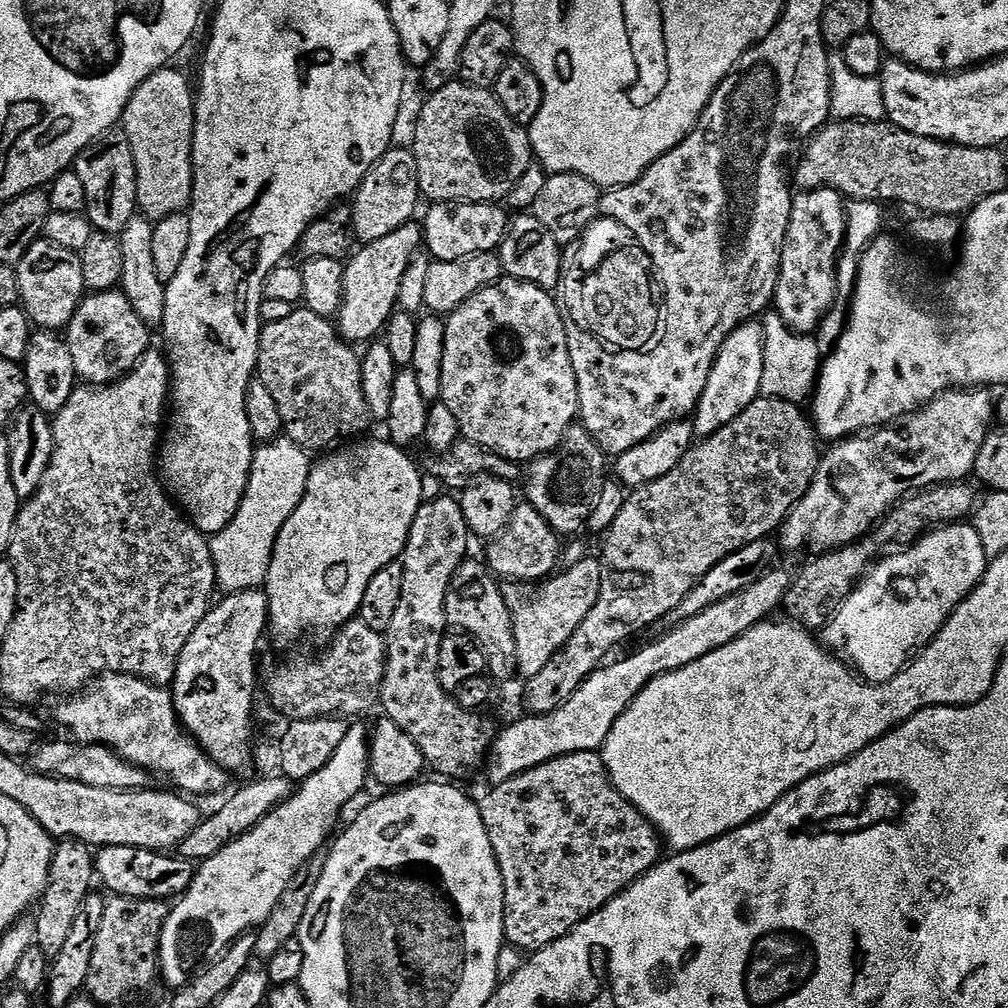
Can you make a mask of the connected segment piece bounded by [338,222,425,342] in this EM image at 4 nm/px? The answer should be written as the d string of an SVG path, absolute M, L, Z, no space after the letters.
M409 222L394 230L394 234L386 234L386 238L378 238L378 242L363 245L347 261L344 270L344 301L338 317L338 331L345 340L372 342L376 336L385 331L388 320L397 311L400 303L402 280L411 262L421 251L424 241L424 229L419 223Z

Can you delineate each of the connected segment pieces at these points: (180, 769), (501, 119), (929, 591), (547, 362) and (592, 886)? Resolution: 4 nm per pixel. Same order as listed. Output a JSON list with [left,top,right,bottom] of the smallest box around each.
[[56,675,230,797],[414,82,534,204],[822,522,990,684],[440,279,580,462],[479,752,662,954]]

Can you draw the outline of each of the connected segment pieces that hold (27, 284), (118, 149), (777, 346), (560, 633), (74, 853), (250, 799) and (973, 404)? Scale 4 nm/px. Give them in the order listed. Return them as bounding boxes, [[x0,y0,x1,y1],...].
[[15,240,86,330],[74,130,138,234],[760,310,822,403],[514,558,602,678],[34,839,96,958],[178,774,293,862],[778,390,994,554]]

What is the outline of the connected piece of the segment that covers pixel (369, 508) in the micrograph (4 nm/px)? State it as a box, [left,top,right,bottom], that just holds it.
[262,438,426,648]

